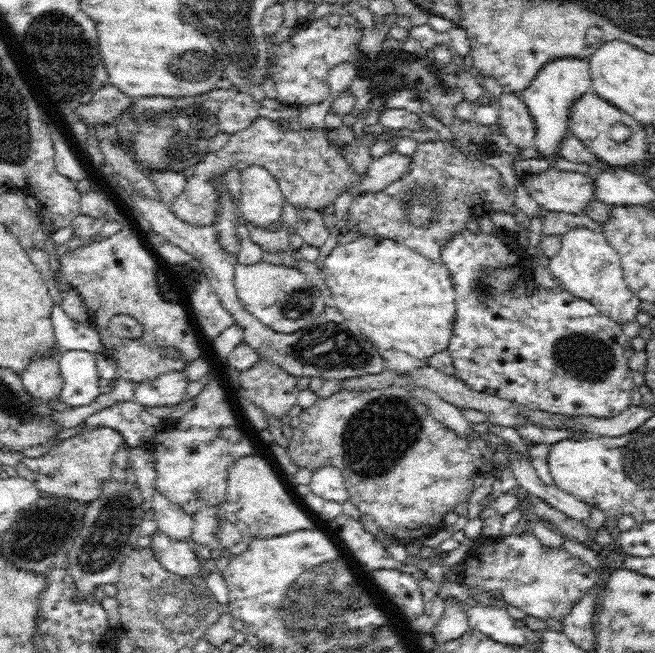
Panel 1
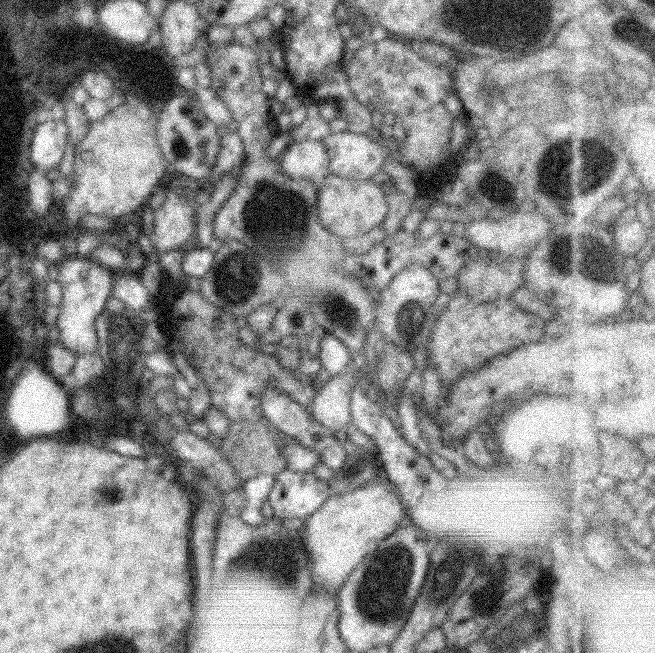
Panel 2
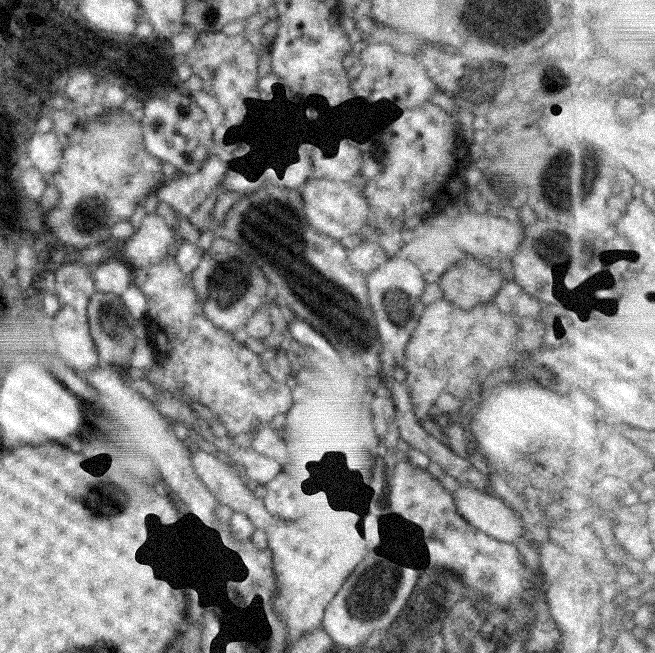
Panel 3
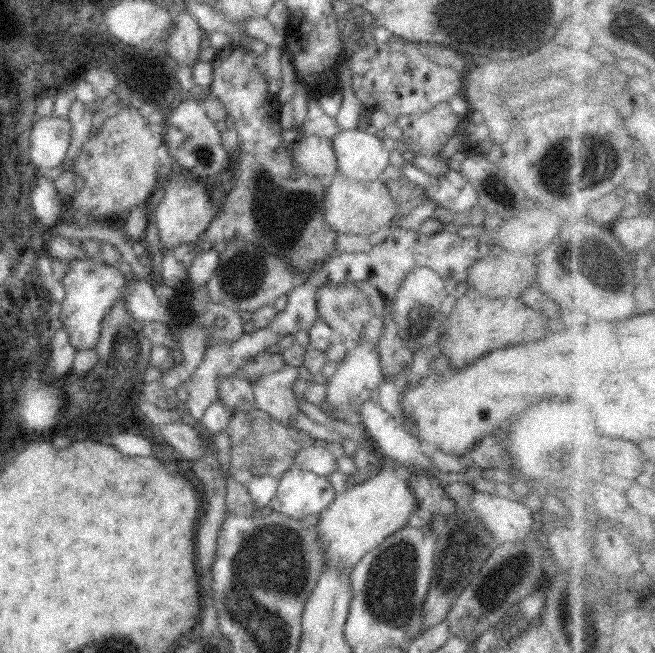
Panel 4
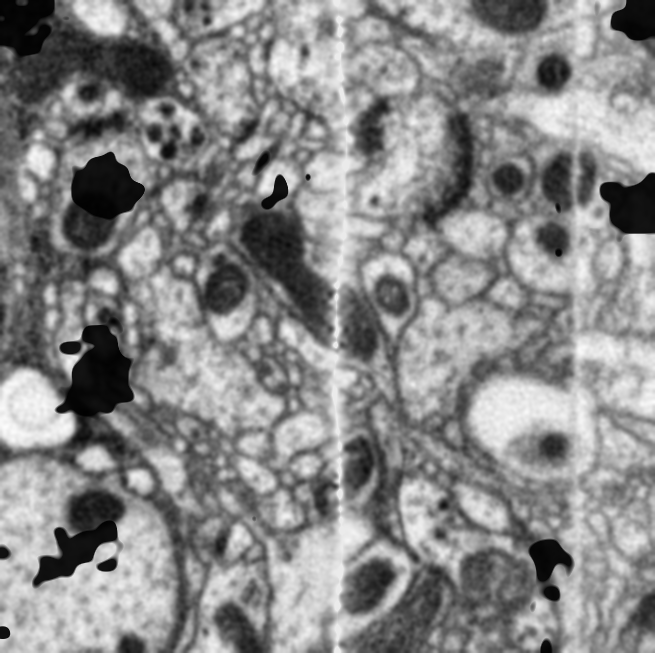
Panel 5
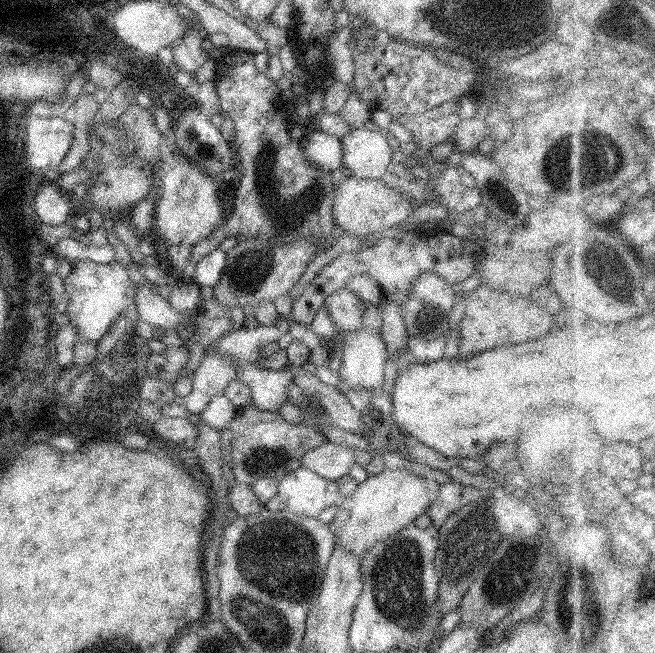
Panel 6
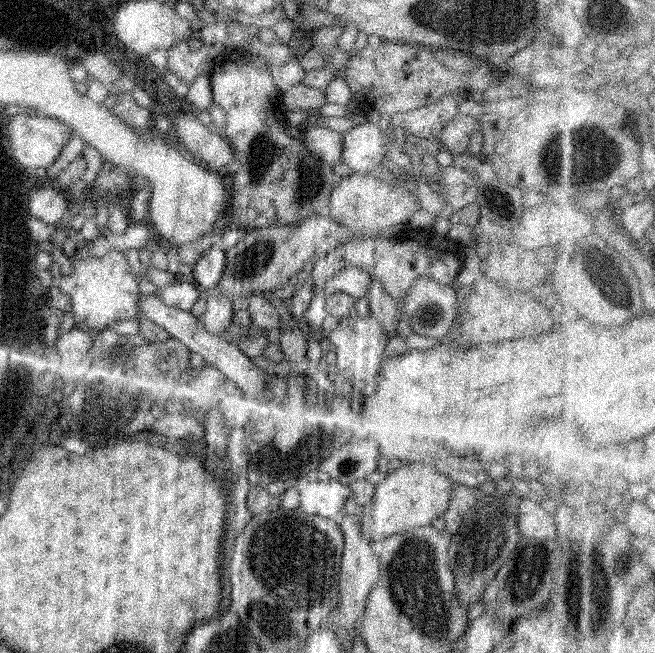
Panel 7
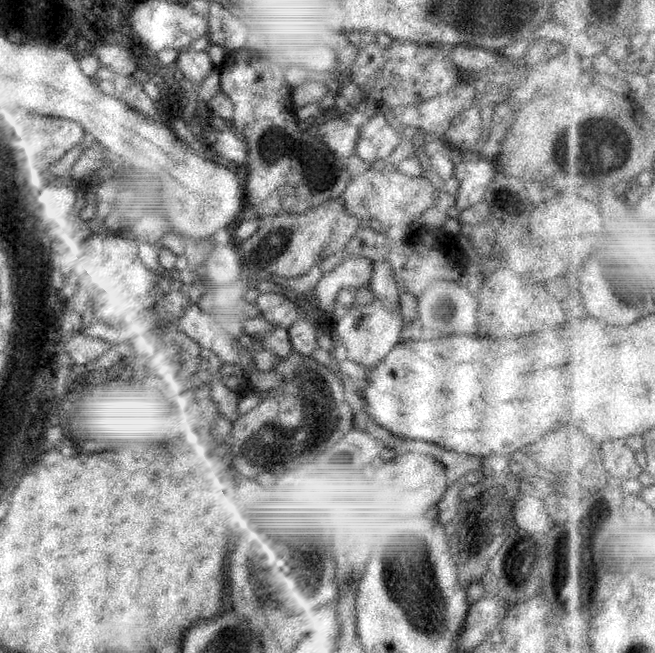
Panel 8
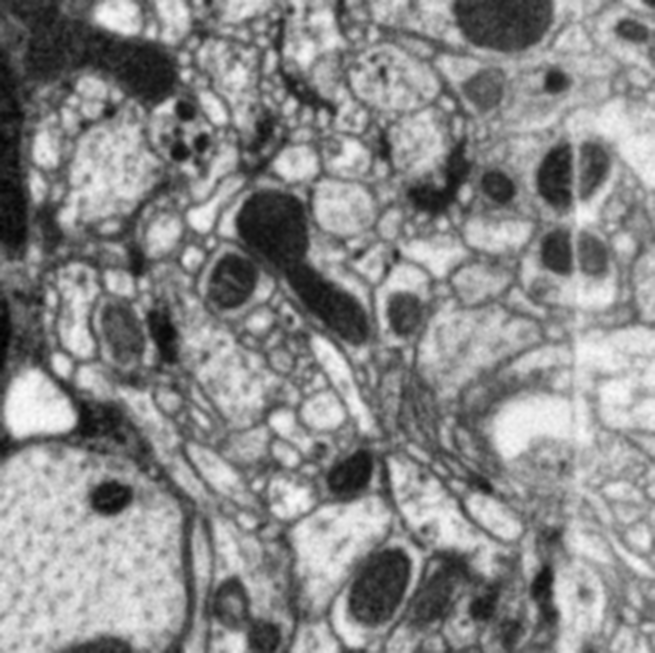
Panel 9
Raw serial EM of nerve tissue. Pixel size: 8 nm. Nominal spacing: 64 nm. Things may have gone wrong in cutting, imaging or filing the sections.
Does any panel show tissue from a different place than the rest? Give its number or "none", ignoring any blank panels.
1

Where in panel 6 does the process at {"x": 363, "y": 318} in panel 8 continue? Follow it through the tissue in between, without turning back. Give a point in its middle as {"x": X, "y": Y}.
{"x": 364, "y": 356}

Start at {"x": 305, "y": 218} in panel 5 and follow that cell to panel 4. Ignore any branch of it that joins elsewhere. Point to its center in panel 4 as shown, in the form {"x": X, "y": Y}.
{"x": 352, "y": 207}

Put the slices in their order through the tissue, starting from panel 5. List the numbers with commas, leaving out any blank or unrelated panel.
5, 3, 9, 2, 4, 6, 7, 8

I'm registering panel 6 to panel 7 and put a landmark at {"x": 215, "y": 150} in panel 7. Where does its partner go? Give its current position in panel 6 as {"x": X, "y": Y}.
{"x": 224, "y": 152}

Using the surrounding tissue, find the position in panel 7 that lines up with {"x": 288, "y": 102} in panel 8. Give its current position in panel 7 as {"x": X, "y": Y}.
{"x": 282, "y": 106}

